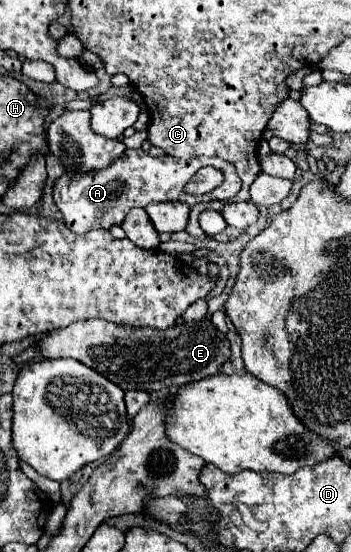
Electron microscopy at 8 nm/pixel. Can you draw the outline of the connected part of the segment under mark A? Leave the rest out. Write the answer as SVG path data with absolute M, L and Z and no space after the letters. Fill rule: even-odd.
M126 149L124 155L120 155L106 169L62 175L54 185L54 199L66 219L66 225L74 233L82 235L82 233L88 233L90 229L98 229L98 227L110 229L114 225L122 225L124 217L134 207L146 207L150 203L162 203L162 201L180 201L180 203L186 203L188 207L194 207L196 203L228 201L238 193L238 189L240 189L240 179L236 175L236 169L230 163L220 161L220 157L196 157L196 159L176 159L168 155L152 157L144 149ZM206 165L222 171L224 175L222 185L200 197L186 195L182 187L194 177L198 169Z

